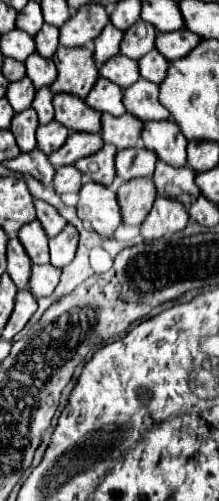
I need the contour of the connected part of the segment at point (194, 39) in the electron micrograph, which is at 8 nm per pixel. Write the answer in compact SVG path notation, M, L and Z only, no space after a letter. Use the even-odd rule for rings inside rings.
M179 29L179 31L171 31L171 33L157 33L155 49L165 59L171 61L171 59L185 57L189 51L193 51L193 47L197 47L199 41L201 41L199 35L193 35L191 31Z

